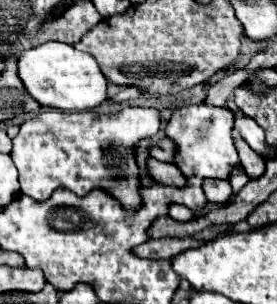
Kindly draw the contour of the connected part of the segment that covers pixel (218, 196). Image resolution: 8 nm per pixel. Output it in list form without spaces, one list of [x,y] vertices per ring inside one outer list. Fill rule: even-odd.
[[[208,178],[202,188],[204,188],[206,198],[210,202],[214,202],[214,204],[224,204],[226,198],[232,196],[232,186],[230,186],[228,180],[212,180],[212,178]]]

